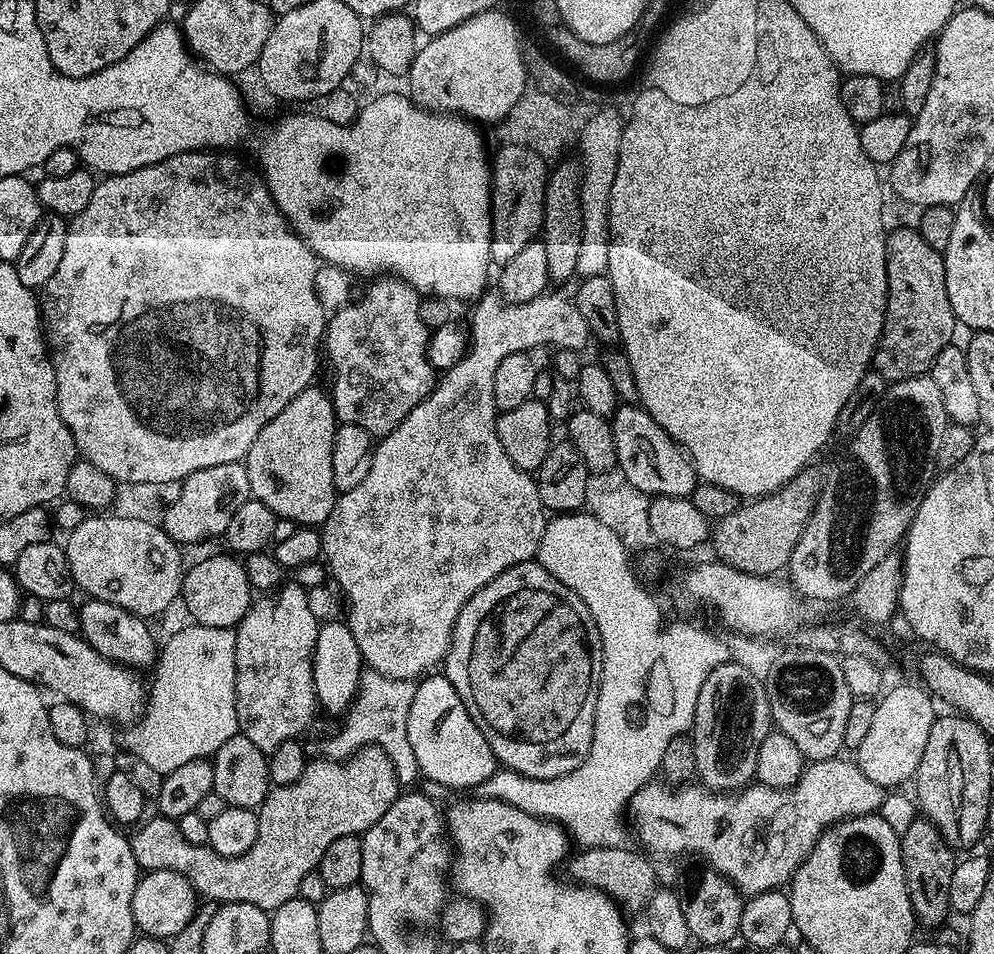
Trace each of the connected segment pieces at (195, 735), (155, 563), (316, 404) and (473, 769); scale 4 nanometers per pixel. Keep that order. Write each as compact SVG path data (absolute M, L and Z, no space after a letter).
M195 622L163 641L154 665L156 681L150 684L143 716L127 729L124 744L135 759L146 762L150 770L167 774L186 762L207 760L216 755L222 742L230 742L240 730L236 709L236 634L233 629L202 626Z
M92 514L74 526L74 530L67 533L66 540L68 544L63 545L63 550L70 564L72 583L79 591L81 588L85 592L85 597L114 602L114 606L122 606L122 610L130 610L145 618L153 618L181 599L186 571L186 563L180 557L182 548L164 533L159 523L120 518L113 514Z
M317 386L302 390L254 438L246 457L250 490L281 520L293 520L297 526L320 526L334 510L338 489L334 482L332 451L338 427L336 411L327 391Z
M428 674L416 684L407 719L407 737L417 758L419 775L444 788L479 789L498 770L490 742L466 710L458 690L443 674Z

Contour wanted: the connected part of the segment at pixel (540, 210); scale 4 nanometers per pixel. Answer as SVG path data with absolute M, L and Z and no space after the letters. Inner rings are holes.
M511 142L505 143L505 148L500 148L490 160L492 169L492 241L490 242L490 260L493 265L502 266L506 262L510 262L510 258L514 258L514 254L522 254L522 250L528 245L531 240L537 239L541 235L544 227L544 182L548 179L549 169L546 165L546 160L534 150L525 146L525 144L514 144Z

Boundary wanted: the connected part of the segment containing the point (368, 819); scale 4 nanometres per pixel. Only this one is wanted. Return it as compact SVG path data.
M370 745L354 753L347 760L327 760L323 758L309 759L306 770L302 770L302 778L298 782L281 784L273 787L258 809L258 838L254 838L254 846L241 856L223 856L218 854L207 844L186 842L182 838L179 823L169 820L166 816L153 815L154 818L145 819L131 833L130 843L136 864L144 872L154 870L174 870L182 874L192 884L197 897L217 905L233 904L234 902L250 902L250 906L263 908L271 913L282 902L299 897L300 883L306 874L319 869L322 854L326 854L326 846L334 842L334 838L343 836L360 836L401 795L402 785L396 779L395 768L386 752L377 745Z

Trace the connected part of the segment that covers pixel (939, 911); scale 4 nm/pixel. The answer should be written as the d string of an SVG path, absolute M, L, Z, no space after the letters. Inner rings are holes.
M913 818L910 826L906 826L906 830L899 833L899 838L908 897L916 919L923 927L925 924L928 928L936 928L950 916L950 877L954 874L957 853L927 818Z

